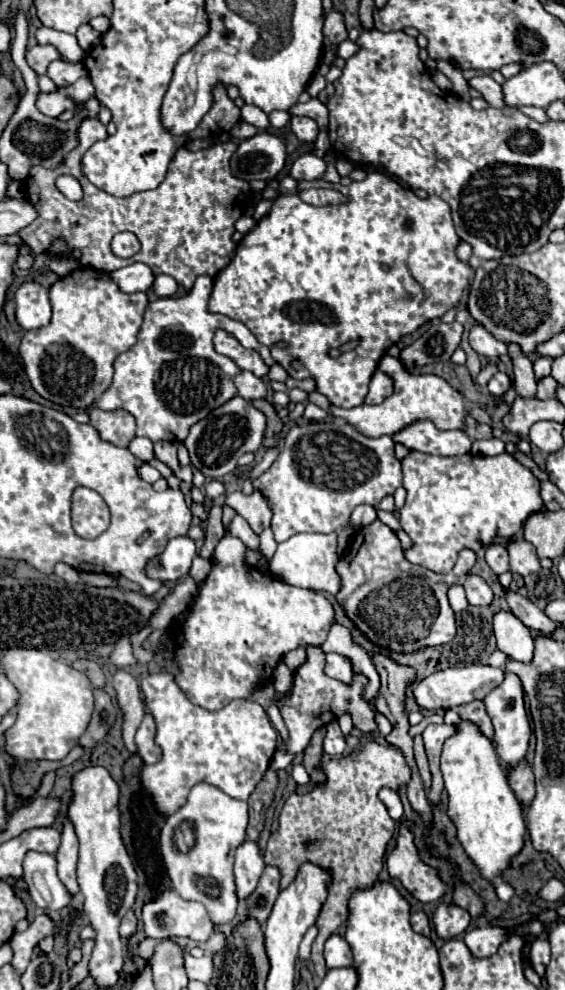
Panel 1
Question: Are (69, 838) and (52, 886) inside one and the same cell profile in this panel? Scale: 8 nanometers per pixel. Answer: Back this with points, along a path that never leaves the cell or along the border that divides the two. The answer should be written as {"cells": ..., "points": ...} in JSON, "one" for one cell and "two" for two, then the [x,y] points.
{"cells":"two","points":[[55,854],[57,859],[58,877],[60,878],[60,881],[62,881],[62,883],[66,885],[68,891],[73,896]]}

